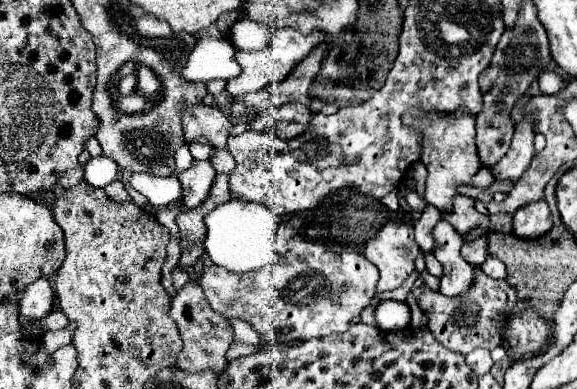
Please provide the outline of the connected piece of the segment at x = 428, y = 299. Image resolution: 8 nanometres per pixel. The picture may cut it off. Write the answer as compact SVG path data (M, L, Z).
M474 266L474 278L468 292L458 296L444 296L440 290L430 290L426 284L420 288L418 304L422 312L428 316L428 330L434 338L448 350L468 354L476 348L494 350L504 344L504 326L512 312L518 308L516 288L508 280L494 280L482 272L480 266Z

